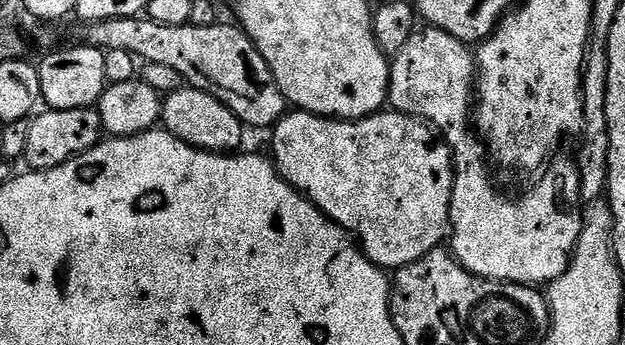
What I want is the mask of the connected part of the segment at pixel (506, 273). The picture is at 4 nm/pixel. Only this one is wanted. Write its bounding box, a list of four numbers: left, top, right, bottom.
[388,27,584,286]

